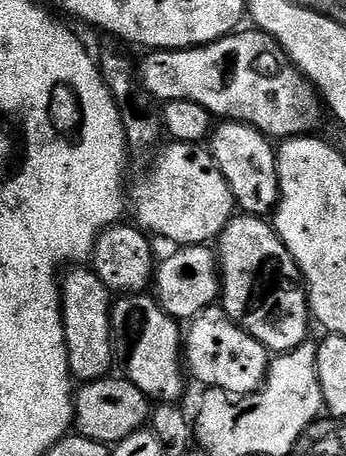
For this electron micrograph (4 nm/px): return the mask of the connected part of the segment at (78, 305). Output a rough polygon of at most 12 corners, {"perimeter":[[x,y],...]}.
{"perimeter":[[89,267],[60,282],[70,374],[110,376],[111,294]]}

